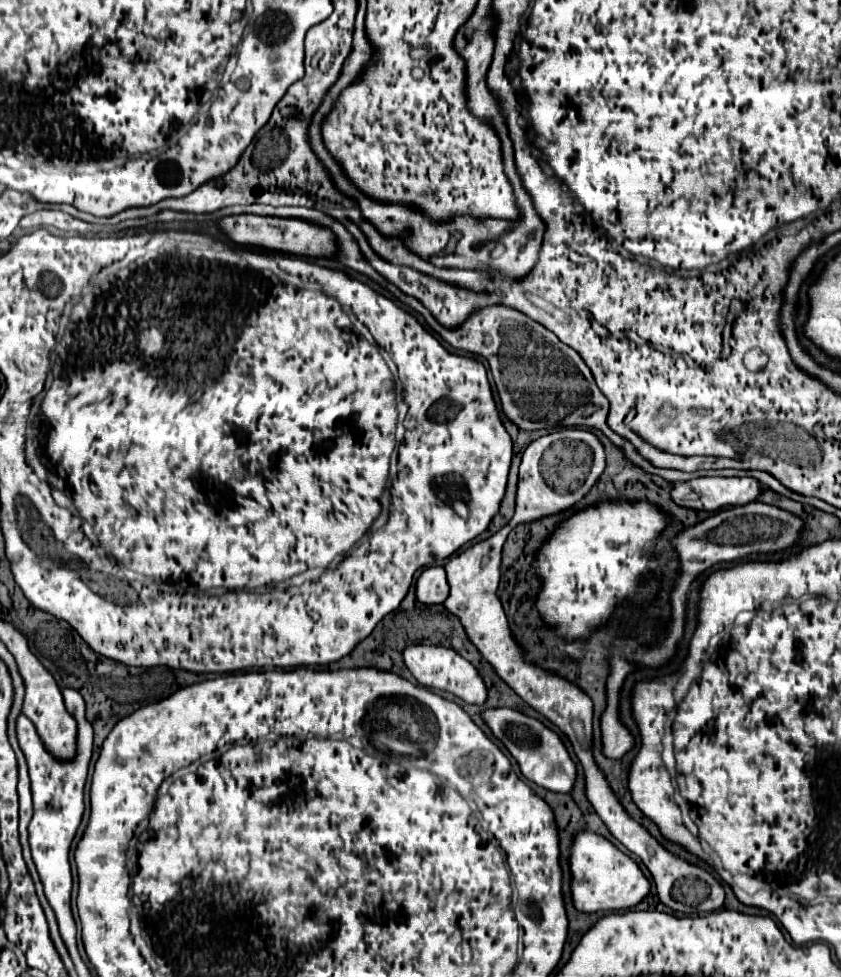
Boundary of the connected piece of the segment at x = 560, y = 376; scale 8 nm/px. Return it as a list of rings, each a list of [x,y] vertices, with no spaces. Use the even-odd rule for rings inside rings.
[[[337,222],[337,228],[333,228],[337,242],[341,246],[341,254],[337,254],[337,258],[351,270],[365,274],[367,278],[379,282],[383,288],[387,288],[395,298],[399,298],[403,304],[411,306],[413,310],[417,310],[427,324],[443,338],[447,340],[453,348],[471,352],[471,354],[481,354],[489,360],[491,364],[491,372],[493,372],[493,380],[497,384],[499,390],[499,398],[501,398],[501,406],[503,412],[507,414],[507,418],[517,424],[521,430],[551,430],[551,428],[571,428],[571,426],[589,426],[589,428],[599,428],[615,446],[623,448],[625,456],[641,466],[643,470],[657,474],[669,482],[685,482],[697,476],[753,476],[757,478],[763,486],[795,500],[795,492],[787,490],[775,476],[763,472],[763,470],[697,470],[697,472],[681,472],[681,470],[669,470],[669,468],[657,468],[653,466],[649,460],[645,460],[631,442],[627,442],[623,436],[615,434],[609,426],[607,426],[607,410],[609,410],[609,402],[607,398],[601,394],[599,386],[595,384],[595,378],[589,370],[589,366],[583,362],[583,358],[569,346],[565,346],[563,342],[559,342],[559,338],[551,332],[547,332],[545,326],[541,326],[539,322],[531,322],[531,318],[525,318],[523,312],[503,306],[503,304],[491,304],[491,306],[483,306],[479,310],[473,310],[471,316],[465,320],[463,326],[455,328],[455,330],[447,330],[443,324],[439,324],[439,320],[417,300],[411,298],[407,294],[403,294],[399,288],[391,286],[391,282],[387,282],[377,270],[373,270],[373,266],[363,258],[357,240],[349,234],[349,230]]]

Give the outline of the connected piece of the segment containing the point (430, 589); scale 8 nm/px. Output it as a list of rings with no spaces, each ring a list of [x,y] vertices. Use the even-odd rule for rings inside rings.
[[[443,566],[425,568],[417,580],[417,598],[423,604],[443,604],[449,594],[447,574]]]

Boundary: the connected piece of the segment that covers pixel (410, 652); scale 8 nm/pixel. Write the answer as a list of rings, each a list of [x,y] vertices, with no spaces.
[[[409,644],[403,650],[403,660],[405,666],[409,668],[409,672],[415,676],[415,680],[425,686],[425,688],[433,688],[433,690],[443,690],[443,692],[451,692],[455,696],[459,696],[461,700],[469,702],[469,704],[485,704],[487,702],[487,686],[485,680],[481,678],[481,674],[477,672],[477,668],[465,660],[461,654],[457,654],[451,648],[445,646],[427,646],[427,644]]]

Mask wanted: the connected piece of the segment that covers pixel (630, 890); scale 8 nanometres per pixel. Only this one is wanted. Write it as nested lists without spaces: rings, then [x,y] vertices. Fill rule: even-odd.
[[[579,832],[571,848],[571,892],[573,904],[581,912],[599,912],[599,910],[625,910],[637,906],[647,898],[651,882],[641,872],[639,864],[615,848],[609,840],[595,832]]]

